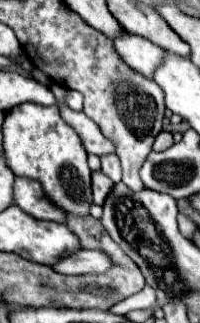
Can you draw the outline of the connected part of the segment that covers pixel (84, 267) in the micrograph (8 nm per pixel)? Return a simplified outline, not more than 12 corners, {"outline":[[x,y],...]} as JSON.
{"outline":[[75,251],[51,269],[63,275],[105,273],[111,259],[101,251]]}

